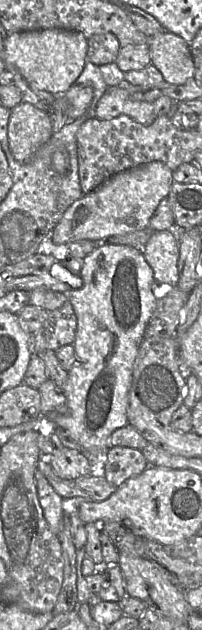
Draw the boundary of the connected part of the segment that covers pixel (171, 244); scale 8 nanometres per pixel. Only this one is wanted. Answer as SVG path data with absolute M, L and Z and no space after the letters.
M178 229L156 231L145 245L144 257L159 285L176 287L179 279Z

